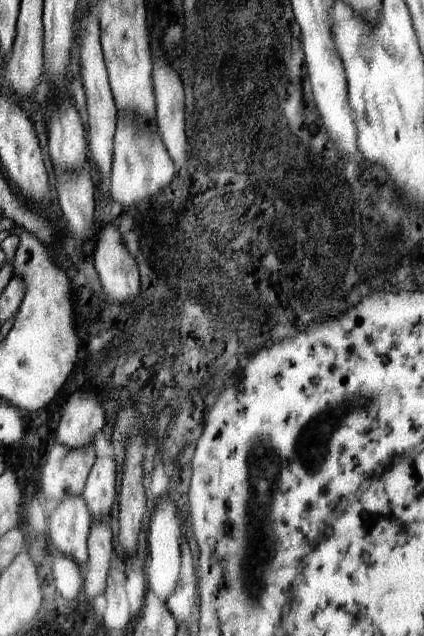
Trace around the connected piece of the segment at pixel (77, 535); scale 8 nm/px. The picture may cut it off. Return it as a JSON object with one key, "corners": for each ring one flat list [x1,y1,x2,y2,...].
{"corners":[[81,494,66,495,56,506,48,508,48,534,59,554,72,557,81,567,87,561,87,538,93,522]]}

